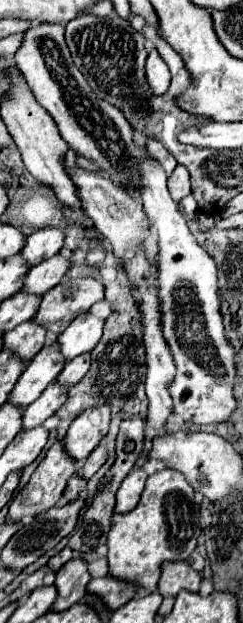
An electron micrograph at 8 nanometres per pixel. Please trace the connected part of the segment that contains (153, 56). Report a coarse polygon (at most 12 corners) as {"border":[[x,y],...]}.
{"border":[[157,50],[147,57],[151,96],[165,94],[169,68]]}

